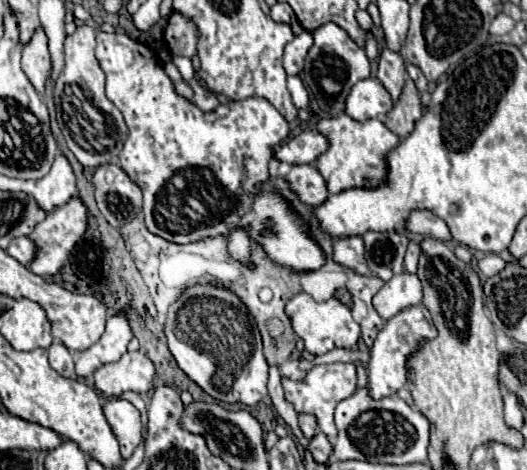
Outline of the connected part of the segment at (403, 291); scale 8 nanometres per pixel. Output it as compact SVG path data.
M410 272L392 276L374 296L374 308L384 320L392 318L402 308L410 308L420 302L422 302L422 284L418 276Z

